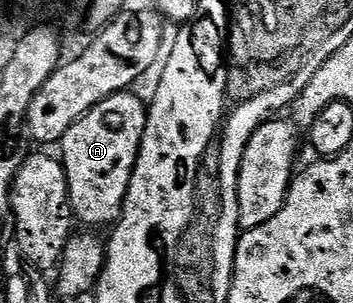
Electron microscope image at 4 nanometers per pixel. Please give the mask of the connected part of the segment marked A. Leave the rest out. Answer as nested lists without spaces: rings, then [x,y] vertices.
[[[134,91],[113,93],[104,99],[92,111],[88,111],[62,136],[60,142],[60,160],[66,168],[66,186],[70,192],[70,207],[75,218],[83,221],[83,226],[98,227],[117,222],[122,216],[122,205],[126,201],[126,192],[134,174],[134,164],[140,151],[142,136],[146,130],[147,102],[141,101]]]

